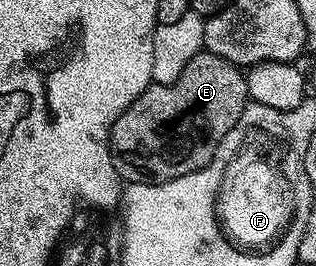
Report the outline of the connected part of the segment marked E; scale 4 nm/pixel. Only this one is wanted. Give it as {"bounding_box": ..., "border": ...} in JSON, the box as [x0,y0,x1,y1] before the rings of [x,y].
{"bounding_box":[109,50,250,184],"border":[[[203,50],[173,84],[150,84],[109,131],[111,162],[122,181],[163,184],[207,166],[250,103],[245,77],[238,65]]]}

